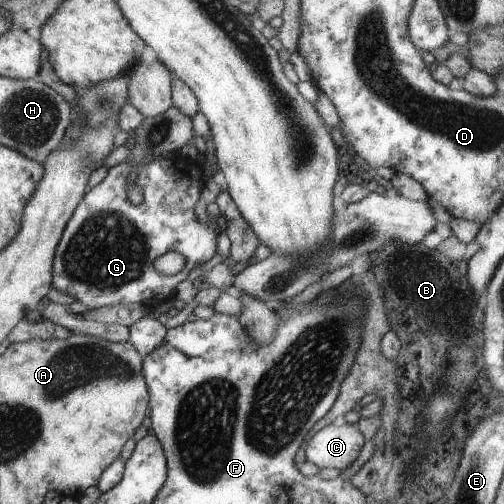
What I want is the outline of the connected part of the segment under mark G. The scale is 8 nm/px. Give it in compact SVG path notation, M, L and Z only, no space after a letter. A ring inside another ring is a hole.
M169 155L139 166L136 170L138 176L133 180L143 192L143 201L138 206L128 198L130 171L128 164L120 163L108 169L102 182L88 189L74 214L68 219L55 250L51 285L74 296L76 301L82 302L89 309L172 299L175 297L176 286L187 278L190 270L208 262L217 252L216 240L221 233L214 217L209 216L210 224L203 224L194 213L194 207L206 183L204 171L196 160ZM170 251L180 252L185 263L180 272L167 277L156 272L152 263Z

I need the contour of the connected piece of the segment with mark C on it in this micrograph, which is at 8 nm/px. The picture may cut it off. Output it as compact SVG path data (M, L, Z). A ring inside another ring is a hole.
M357 424L326 425L309 438L305 457L320 470L346 469L358 458L364 442L364 435Z

